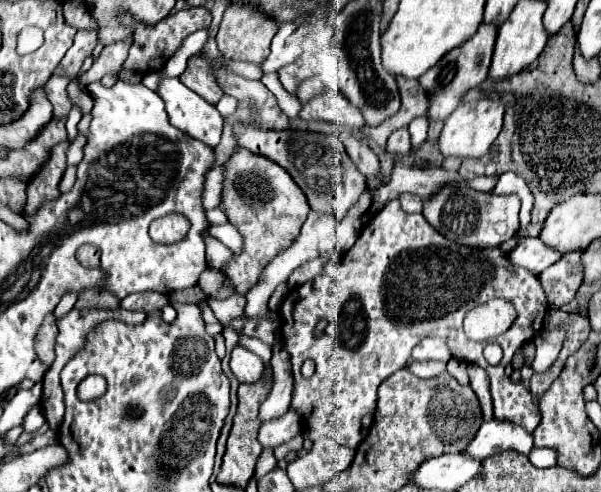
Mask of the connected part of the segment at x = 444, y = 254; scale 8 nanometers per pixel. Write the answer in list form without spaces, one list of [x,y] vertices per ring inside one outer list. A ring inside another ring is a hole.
[[[391,199],[367,223],[367,227],[369,229],[363,229],[357,243],[347,251],[343,263],[331,267],[331,271],[325,269],[325,273],[315,277],[313,281],[291,289],[279,307],[279,313],[283,317],[281,333],[287,339],[287,351],[291,357],[293,379],[295,379],[291,407],[297,409],[303,417],[309,417],[311,411],[317,407],[319,399],[339,391],[339,395],[345,397],[343,401],[347,403],[347,433],[349,433],[347,447],[355,449],[361,443],[361,417],[371,415],[375,411],[377,387],[381,385],[381,381],[407,365],[411,357],[411,349],[421,339],[437,335],[449,343],[449,349],[457,359],[467,363],[475,363],[475,359],[483,359],[483,369],[487,371],[491,381],[495,417],[521,423],[531,433],[541,421],[539,407],[533,401],[529,389],[525,389],[521,382],[512,382],[510,376],[505,375],[505,365],[511,361],[513,353],[525,341],[531,341],[543,329],[543,321],[547,315],[547,297],[539,283],[539,277],[519,265],[513,265],[507,259],[507,253],[503,253],[499,247],[475,249],[475,247],[465,247],[445,239],[427,223],[423,215],[405,213],[401,209],[399,199]],[[493,297],[507,297],[517,309],[515,325],[505,335],[499,335],[495,339],[495,343],[503,347],[503,359],[495,367],[491,367],[483,357],[485,343],[469,341],[467,335],[463,333],[463,319],[467,311]],[[321,319],[327,319],[327,329],[321,339],[315,339],[313,329]],[[305,359],[315,361],[315,373],[309,379],[301,375],[301,365]]]

